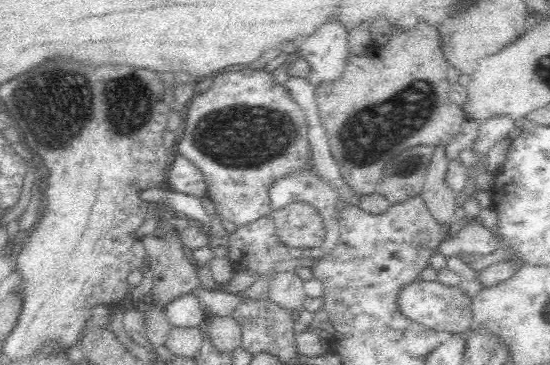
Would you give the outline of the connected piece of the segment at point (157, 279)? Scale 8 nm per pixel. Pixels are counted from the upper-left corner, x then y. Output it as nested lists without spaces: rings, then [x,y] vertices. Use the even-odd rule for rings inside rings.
[[[168,228],[170,233],[175,233],[175,237],[158,238],[153,234],[144,235],[141,238],[144,252],[147,254],[147,259],[150,261],[149,266],[153,272],[153,289],[149,292],[150,304],[159,306],[164,309],[166,304],[180,298],[180,296],[187,295],[192,289],[200,287],[199,278],[197,275],[197,267],[189,259],[188,251],[181,243],[178,230]]]

